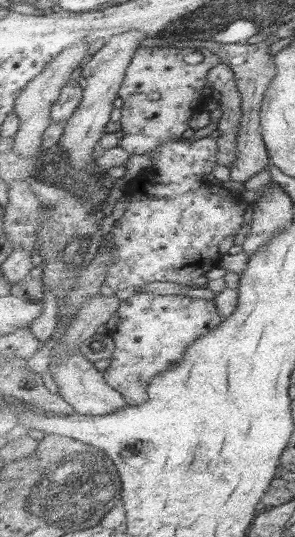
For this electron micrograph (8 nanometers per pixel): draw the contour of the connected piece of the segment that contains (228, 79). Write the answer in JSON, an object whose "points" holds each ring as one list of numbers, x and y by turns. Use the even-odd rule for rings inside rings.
{"points":[[221,61,208,75,208,88,213,92,217,104,221,106,222,117,218,121,220,133,220,157,217,163,230,168,237,160,237,132,243,118,242,96,237,88,237,77,231,66]]}

